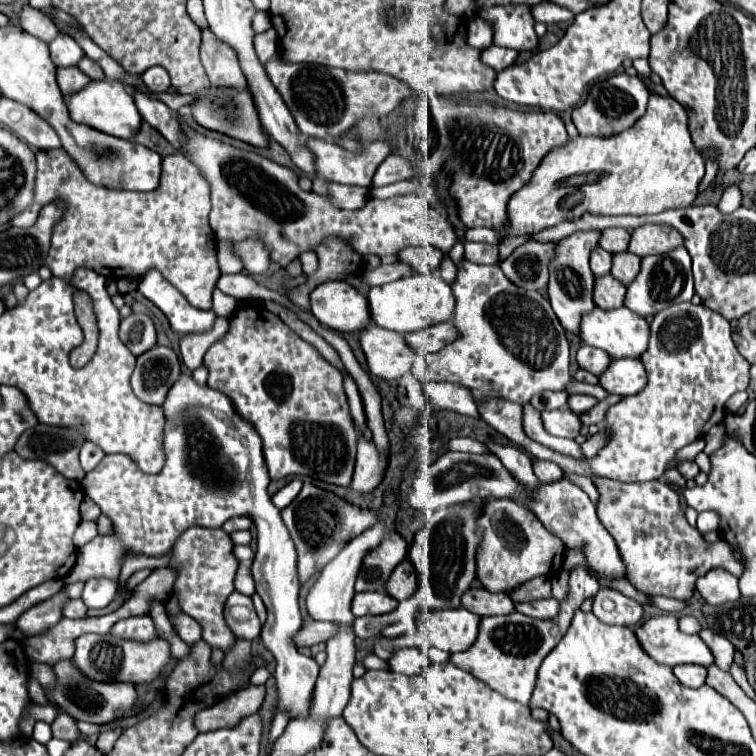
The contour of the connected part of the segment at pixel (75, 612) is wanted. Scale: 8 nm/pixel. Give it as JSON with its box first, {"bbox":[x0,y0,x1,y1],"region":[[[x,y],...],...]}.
{"bbox":[63,599,87,617],"region":[[[71,599],[67,605],[65,605],[65,609],[63,609],[63,615],[65,617],[87,617],[87,607],[85,607],[85,603],[81,601],[81,599]]]}

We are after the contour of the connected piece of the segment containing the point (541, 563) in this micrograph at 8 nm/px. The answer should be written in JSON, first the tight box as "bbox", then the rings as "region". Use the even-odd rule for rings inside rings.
{"bbox":[477,499,565,593],"region":[[[491,499],[487,501],[483,509],[483,545],[479,547],[479,557],[477,557],[477,577],[483,583],[485,589],[493,593],[509,593],[517,589],[519,583],[525,583],[537,575],[549,575],[555,567],[555,561],[563,561],[565,545],[545,529],[545,525],[537,519],[537,515],[527,509],[525,505],[519,505],[517,501],[511,499]]]}

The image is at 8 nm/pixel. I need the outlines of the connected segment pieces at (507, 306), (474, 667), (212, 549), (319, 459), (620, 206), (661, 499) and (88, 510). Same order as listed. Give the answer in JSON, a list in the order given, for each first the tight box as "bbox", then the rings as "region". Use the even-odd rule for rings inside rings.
[{"bbox":[427,257,573,405],"region":[[[465,257],[457,265],[457,277],[451,289],[457,299],[453,323],[457,325],[461,337],[445,349],[427,357],[429,369],[435,375],[433,381],[461,383],[471,393],[475,403],[499,397],[519,405],[527,405],[533,395],[539,395],[549,389],[567,389],[567,385],[573,381],[573,377],[569,375],[569,343],[565,337],[565,329],[561,327],[551,309],[551,303],[539,291],[517,287],[505,277],[501,267],[497,265],[477,265],[467,261]]]},{"bbox":[449,567,599,705],"region":[[[575,567],[571,571],[569,579],[569,597],[565,603],[561,603],[561,613],[555,621],[543,621],[543,619],[531,619],[521,613],[511,615],[499,615],[499,617],[483,617],[481,629],[475,645],[463,653],[453,653],[449,661],[489,685],[493,691],[505,695],[507,699],[519,701],[523,705],[529,703],[533,685],[537,679],[537,669],[541,667],[543,659],[555,649],[555,645],[561,641],[561,637],[567,633],[571,625],[573,611],[581,607],[585,597],[591,597],[599,591],[599,583],[591,577],[591,573],[585,567]]]},{"bbox":[171,527,237,653],"region":[[[191,527],[181,535],[171,551],[171,567],[179,569],[179,577],[175,581],[179,605],[183,605],[183,611],[203,625],[203,641],[213,649],[221,649],[223,653],[235,645],[235,635],[223,621],[223,603],[229,593],[233,593],[233,577],[237,571],[237,561],[233,559],[231,549],[233,541],[223,529]]]},{"bbox":[203,305,357,485],"region":[[[261,305],[237,309],[231,315],[227,335],[209,347],[203,365],[209,371],[207,385],[225,393],[235,411],[259,433],[271,481],[287,475],[307,475],[325,483],[351,485],[357,453],[357,427],[343,391],[343,375],[311,343],[303,341],[295,331],[291,331],[275,313]]]},{"bbox":[503,95,705,237],"region":[[[651,95],[647,113],[631,129],[615,137],[587,137],[587,139],[577,137],[577,139],[571,139],[563,149],[551,151],[541,161],[539,169],[535,169],[533,181],[529,181],[527,187],[519,189],[519,193],[511,197],[511,203],[507,205],[511,213],[511,229],[503,231],[503,237],[537,233],[561,221],[579,219],[585,213],[591,213],[591,215],[653,215],[665,209],[691,207],[699,195],[699,185],[705,177],[705,161],[691,139],[687,123],[689,123],[687,111],[683,109],[683,105],[679,105],[671,97]],[[573,175],[585,175],[587,183],[579,185],[577,189],[563,185],[563,181]]]},{"bbox":[591,477,743,601],"region":[[[591,477],[591,481],[599,491],[599,521],[615,537],[619,555],[627,567],[627,579],[639,591],[687,601],[695,593],[695,581],[707,569],[723,567],[735,577],[741,575],[743,565],[735,559],[731,547],[725,541],[711,543],[691,527],[681,511],[679,495],[661,481],[623,483],[607,477]]]},{"bbox":[81,497,101,519],"region":[[[87,497],[83,503],[81,503],[81,517],[83,519],[97,519],[101,515],[101,509]]]}]

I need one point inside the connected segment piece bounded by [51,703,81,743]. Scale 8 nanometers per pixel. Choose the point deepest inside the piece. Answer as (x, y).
(64, 727)

